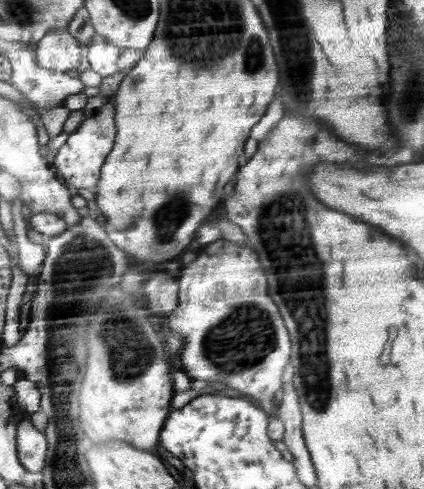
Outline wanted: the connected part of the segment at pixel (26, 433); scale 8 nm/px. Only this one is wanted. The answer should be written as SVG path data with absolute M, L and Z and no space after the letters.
M26 417L19 425L19 452L27 470L44 473L47 467L48 451L48 435L38 430L30 417Z

